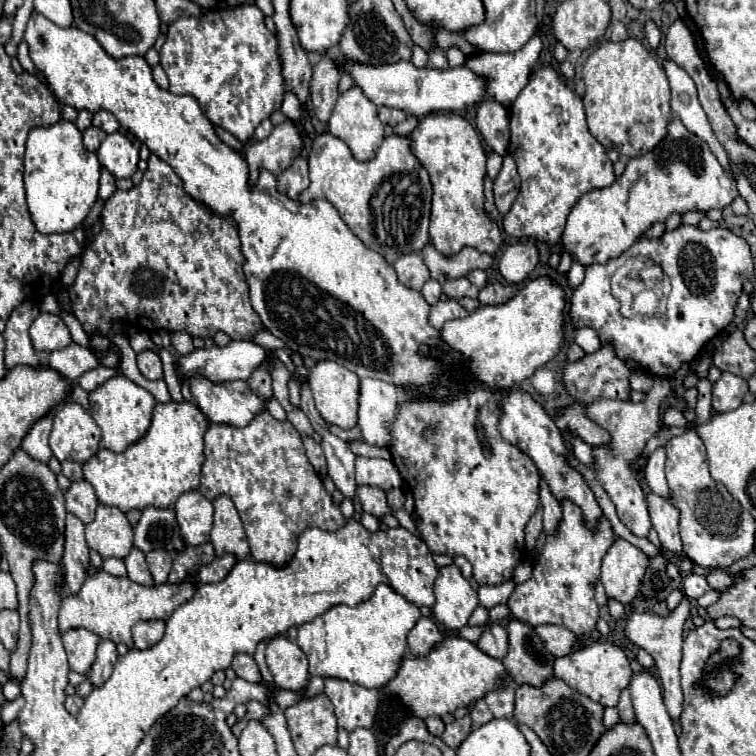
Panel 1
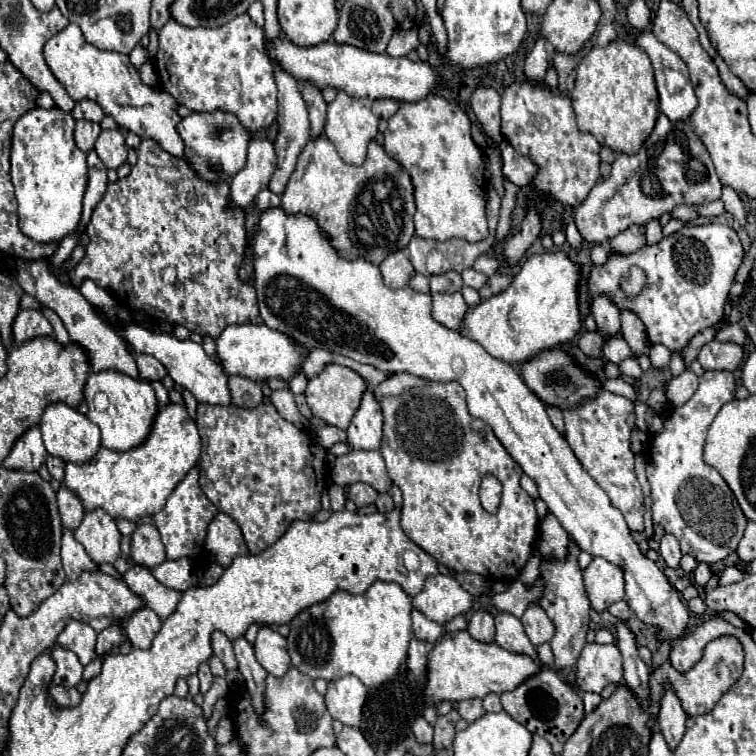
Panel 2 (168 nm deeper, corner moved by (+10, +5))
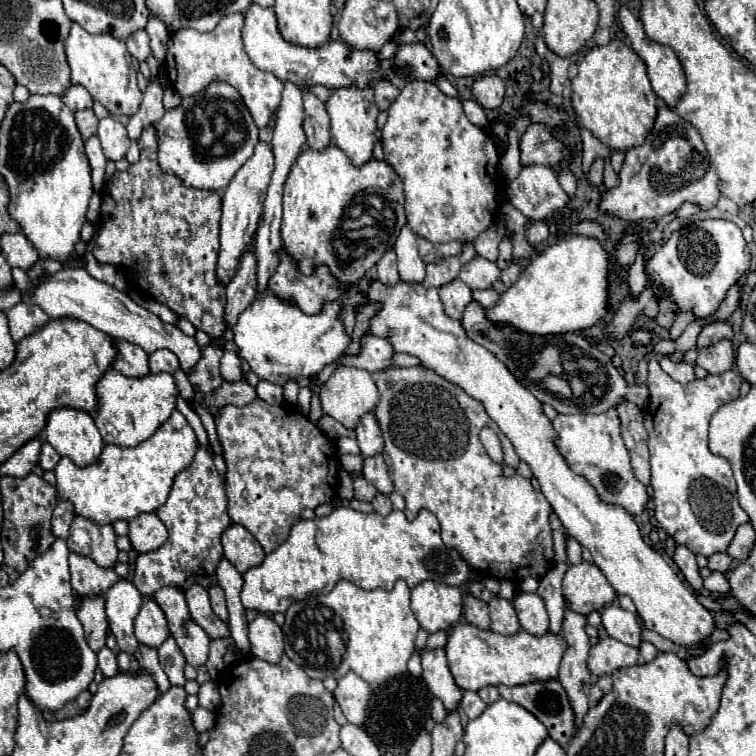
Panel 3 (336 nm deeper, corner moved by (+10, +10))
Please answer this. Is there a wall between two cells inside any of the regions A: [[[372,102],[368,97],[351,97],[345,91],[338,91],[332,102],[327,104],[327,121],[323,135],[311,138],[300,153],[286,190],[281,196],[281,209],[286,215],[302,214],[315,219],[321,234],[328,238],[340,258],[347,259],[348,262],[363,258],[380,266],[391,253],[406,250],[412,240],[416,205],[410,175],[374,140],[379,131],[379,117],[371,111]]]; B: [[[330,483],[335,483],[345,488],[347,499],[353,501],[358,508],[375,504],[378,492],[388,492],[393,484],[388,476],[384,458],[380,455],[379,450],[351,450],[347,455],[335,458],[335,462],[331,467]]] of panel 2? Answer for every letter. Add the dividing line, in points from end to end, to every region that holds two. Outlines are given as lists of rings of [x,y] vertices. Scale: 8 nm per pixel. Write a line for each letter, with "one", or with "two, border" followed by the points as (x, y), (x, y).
A: two, border (323, 135), (345, 162), (354, 165), (363, 162), (366, 148), (373, 139)
B: two, border (346, 489), (352, 483), (360, 481), (366, 482), (377, 492)

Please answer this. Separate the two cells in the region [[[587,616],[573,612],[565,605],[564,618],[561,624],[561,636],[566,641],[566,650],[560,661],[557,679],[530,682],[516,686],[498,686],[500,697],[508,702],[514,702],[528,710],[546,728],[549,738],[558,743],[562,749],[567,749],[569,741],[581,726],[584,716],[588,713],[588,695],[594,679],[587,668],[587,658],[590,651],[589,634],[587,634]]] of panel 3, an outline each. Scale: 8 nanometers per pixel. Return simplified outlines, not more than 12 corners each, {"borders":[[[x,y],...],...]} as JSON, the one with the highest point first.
{"borders":[[[565,605],[566,650],[557,680],[566,689],[576,727],[588,713],[594,679],[587,616]],[[551,679],[498,686],[567,749],[577,730],[566,689]]]}

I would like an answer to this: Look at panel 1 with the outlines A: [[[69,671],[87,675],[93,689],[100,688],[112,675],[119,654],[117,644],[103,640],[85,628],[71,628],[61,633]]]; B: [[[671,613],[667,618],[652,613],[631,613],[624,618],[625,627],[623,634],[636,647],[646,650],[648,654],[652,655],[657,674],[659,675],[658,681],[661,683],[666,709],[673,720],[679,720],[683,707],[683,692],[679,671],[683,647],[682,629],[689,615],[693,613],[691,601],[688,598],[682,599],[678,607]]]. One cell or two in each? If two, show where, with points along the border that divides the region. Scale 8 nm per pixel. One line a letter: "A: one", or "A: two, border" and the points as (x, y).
A: two, border (101, 639), (97, 644), (93, 662), (89, 667), (87, 675)
B: one

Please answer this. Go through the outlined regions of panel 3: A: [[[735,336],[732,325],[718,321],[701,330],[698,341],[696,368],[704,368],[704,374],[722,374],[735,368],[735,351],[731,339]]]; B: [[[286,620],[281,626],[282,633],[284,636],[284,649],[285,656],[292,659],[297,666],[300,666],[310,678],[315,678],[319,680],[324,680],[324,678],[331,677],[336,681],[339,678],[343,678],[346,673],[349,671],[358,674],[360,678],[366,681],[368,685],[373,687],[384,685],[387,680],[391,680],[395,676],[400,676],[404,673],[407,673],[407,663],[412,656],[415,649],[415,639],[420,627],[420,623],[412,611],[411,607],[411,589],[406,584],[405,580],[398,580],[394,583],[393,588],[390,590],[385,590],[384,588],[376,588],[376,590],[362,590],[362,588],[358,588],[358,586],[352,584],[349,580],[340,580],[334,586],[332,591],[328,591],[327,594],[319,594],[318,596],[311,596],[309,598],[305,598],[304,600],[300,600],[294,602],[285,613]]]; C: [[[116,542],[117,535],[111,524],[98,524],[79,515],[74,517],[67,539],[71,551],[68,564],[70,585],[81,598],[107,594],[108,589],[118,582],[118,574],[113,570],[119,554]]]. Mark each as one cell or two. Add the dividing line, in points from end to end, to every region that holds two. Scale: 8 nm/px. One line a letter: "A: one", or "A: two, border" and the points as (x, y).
A: two, border (730, 339), (720, 339), (698, 350)
B: one
C: two, border (71, 552), (87, 555), (99, 565), (112, 569)

